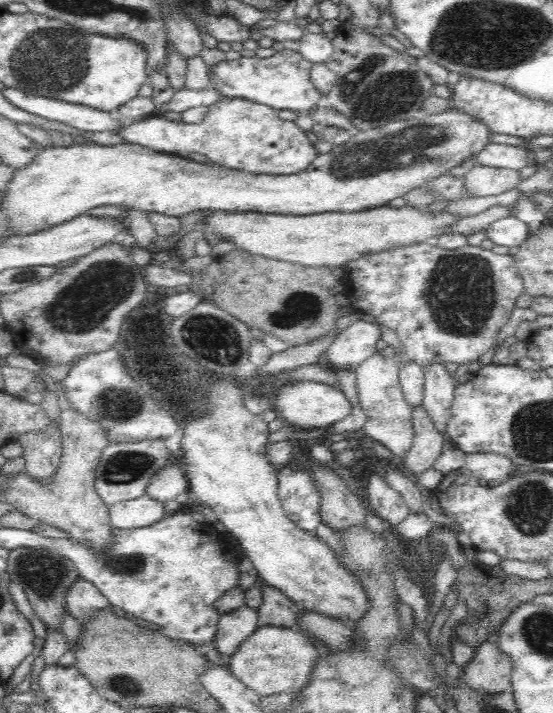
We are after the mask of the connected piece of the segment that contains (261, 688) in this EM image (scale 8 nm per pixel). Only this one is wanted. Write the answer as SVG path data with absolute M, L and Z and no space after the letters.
M262 626L238 646L226 663L234 677L261 697L292 694L307 685L319 655L316 647L317 642L295 628Z

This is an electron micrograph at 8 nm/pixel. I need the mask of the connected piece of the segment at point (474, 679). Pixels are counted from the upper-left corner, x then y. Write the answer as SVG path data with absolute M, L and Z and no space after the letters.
M488 640L475 648L474 656L468 666L461 670L460 679L474 692L496 696L496 694L502 694L504 690L511 688L511 670L510 657L498 648L495 640Z

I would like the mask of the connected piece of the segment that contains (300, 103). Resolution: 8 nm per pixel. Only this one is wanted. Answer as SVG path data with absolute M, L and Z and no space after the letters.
M282 49L267 58L240 57L236 60L221 60L208 67L210 86L221 97L244 98L249 102L268 106L276 111L291 110L306 114L318 106L322 94L311 81L313 64L308 62L298 51Z

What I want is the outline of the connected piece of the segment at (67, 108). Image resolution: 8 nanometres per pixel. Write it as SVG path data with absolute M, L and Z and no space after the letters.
M6 87L2 90L8 101L24 112L46 118L49 121L68 124L84 132L118 132L122 122L115 120L108 112L88 106L70 104L40 95L26 94L17 88Z

